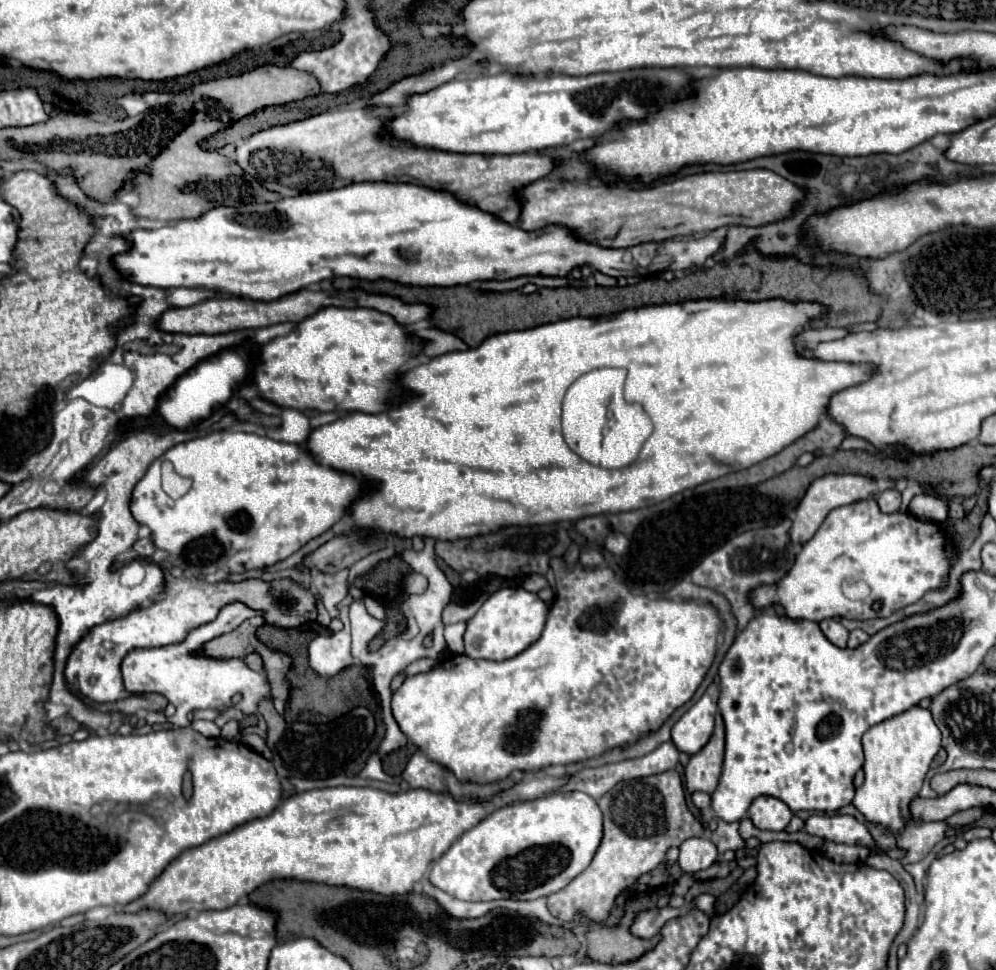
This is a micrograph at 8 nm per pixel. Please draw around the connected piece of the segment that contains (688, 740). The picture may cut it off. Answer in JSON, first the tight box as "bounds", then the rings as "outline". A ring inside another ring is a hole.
{"bounds":[671,682,719,754],"outline":[[[713,682],[705,690],[705,694],[673,726],[671,736],[681,752],[695,754],[707,744],[707,738],[713,732],[713,716],[717,712],[717,700],[719,700],[719,686]]]}

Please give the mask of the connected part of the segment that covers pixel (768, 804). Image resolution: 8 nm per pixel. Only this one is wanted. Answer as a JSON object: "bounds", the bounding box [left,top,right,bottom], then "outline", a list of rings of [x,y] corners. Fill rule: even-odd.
{"bounds":[749,796,791,830],"outline":[[[757,796],[749,806],[749,818],[761,830],[783,830],[791,816],[791,808],[773,796]]]}

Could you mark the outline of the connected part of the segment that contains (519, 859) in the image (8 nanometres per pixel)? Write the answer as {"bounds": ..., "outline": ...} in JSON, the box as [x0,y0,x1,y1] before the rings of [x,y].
{"bounds":[429,792,603,900],"outline":[[[555,792],[535,800],[507,804],[487,814],[479,824],[459,836],[453,846],[433,862],[429,880],[433,886],[461,900],[535,900],[565,888],[593,860],[603,836],[603,818],[597,802],[583,792]]]}

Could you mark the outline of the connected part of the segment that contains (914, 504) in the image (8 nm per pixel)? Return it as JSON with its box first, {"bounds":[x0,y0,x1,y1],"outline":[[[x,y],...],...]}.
{"bounds":[909,492,947,524],"outline":[[[927,492],[923,496],[915,496],[909,504],[909,512],[915,518],[925,520],[925,522],[941,524],[941,522],[947,520],[947,504],[931,492]]]}

